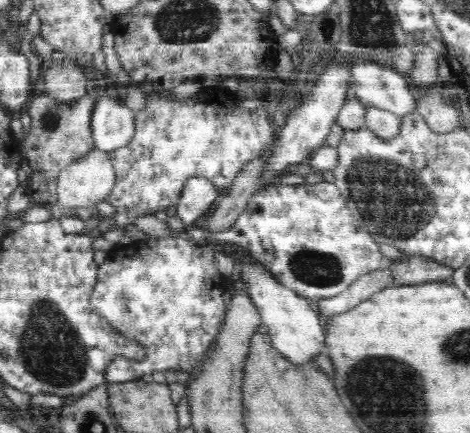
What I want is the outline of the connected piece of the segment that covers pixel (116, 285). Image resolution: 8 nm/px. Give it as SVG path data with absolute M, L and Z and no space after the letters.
M169 236L169 237L150 237L145 240L144 243L130 243L129 241L124 241L121 244L116 244L114 248L107 252L107 257L102 264L98 266L98 277L97 282L92 290L92 295L90 296L90 305L93 310L102 316L121 336L129 338L133 342L140 342L140 345L145 349L145 357L140 361L133 361L127 357L116 356L106 368L105 378L108 383L122 383L129 381L137 381L141 379L144 374L152 374L153 372L165 372L167 370L177 371L183 370L189 375L195 370L195 367L200 366L206 355L211 351L212 345L217 338L220 330L222 329L224 318L226 315L225 300L223 300L223 292L225 292L225 275L219 271L217 268L217 263L215 263L216 247L215 244L205 244L201 245L195 242L192 238L183 239L181 237Z

